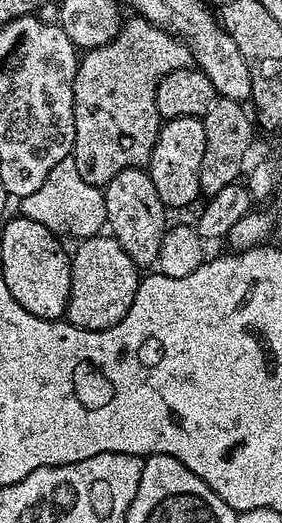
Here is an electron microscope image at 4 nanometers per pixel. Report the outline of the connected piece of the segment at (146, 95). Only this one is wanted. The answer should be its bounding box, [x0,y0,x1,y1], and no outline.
[74,16,194,188]

